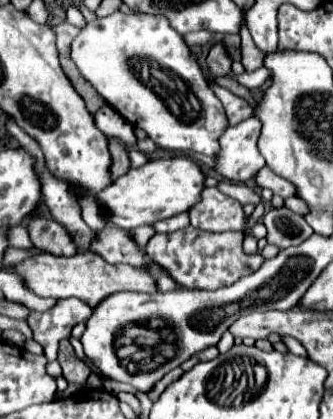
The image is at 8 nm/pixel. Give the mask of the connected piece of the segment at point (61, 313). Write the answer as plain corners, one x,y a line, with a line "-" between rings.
62,299
46,313
32,311
28,317
28,325
34,331
34,341
44,347
44,355
48,361
56,359
58,343
64,337
70,337
70,331
76,323
90,319
92,309
86,307
80,299

